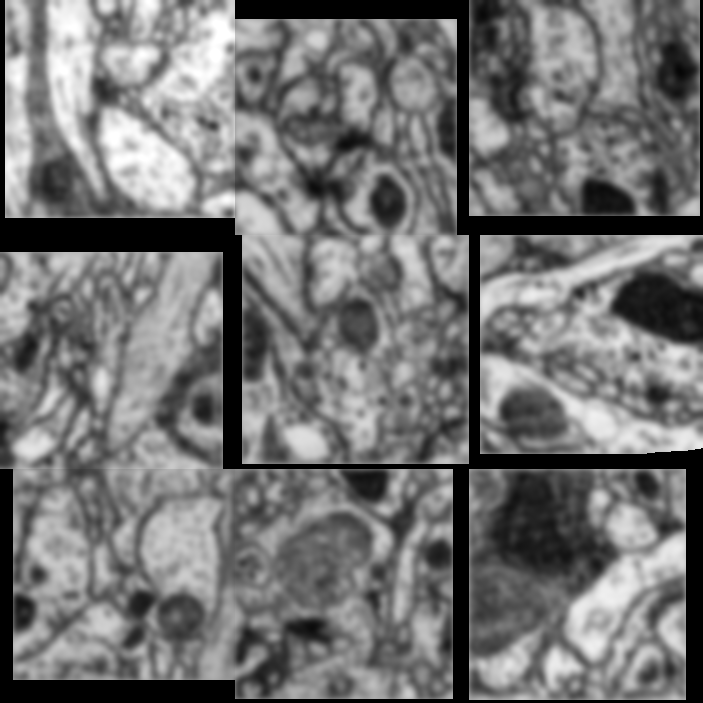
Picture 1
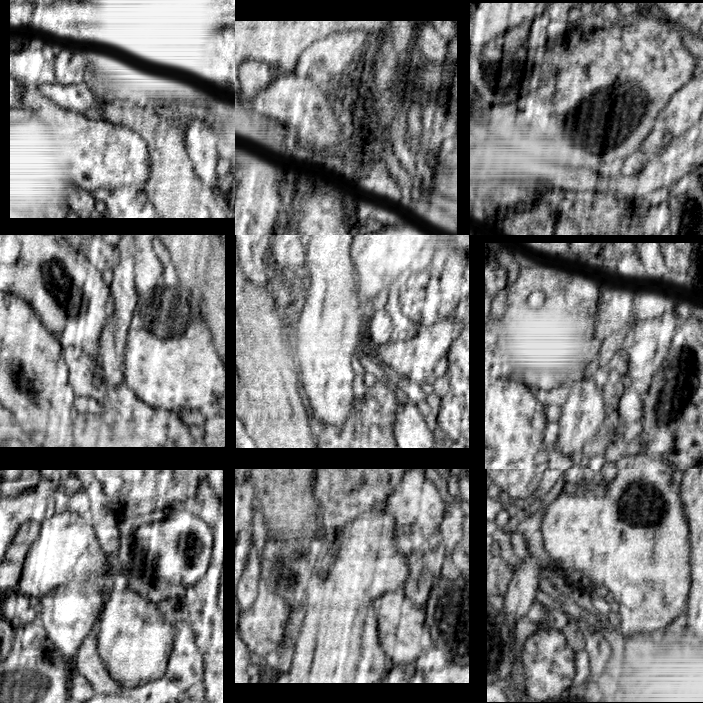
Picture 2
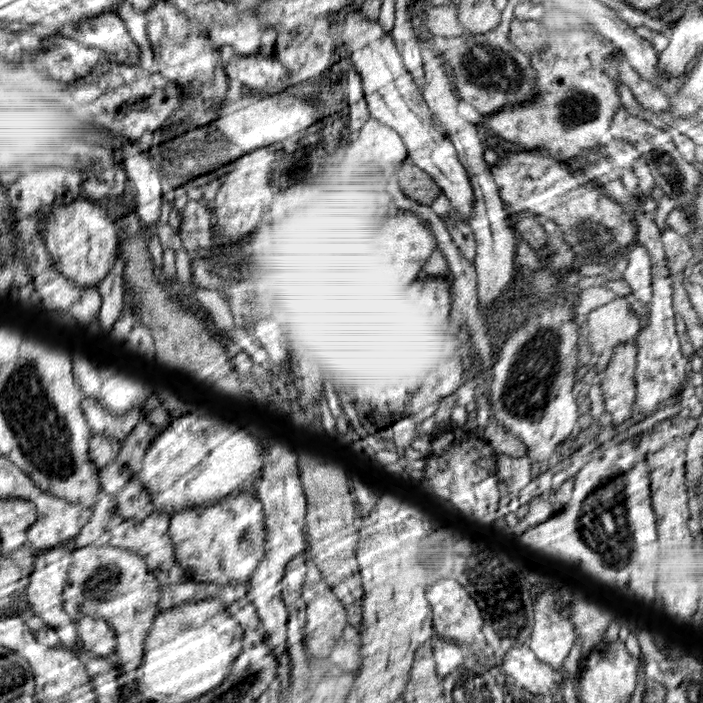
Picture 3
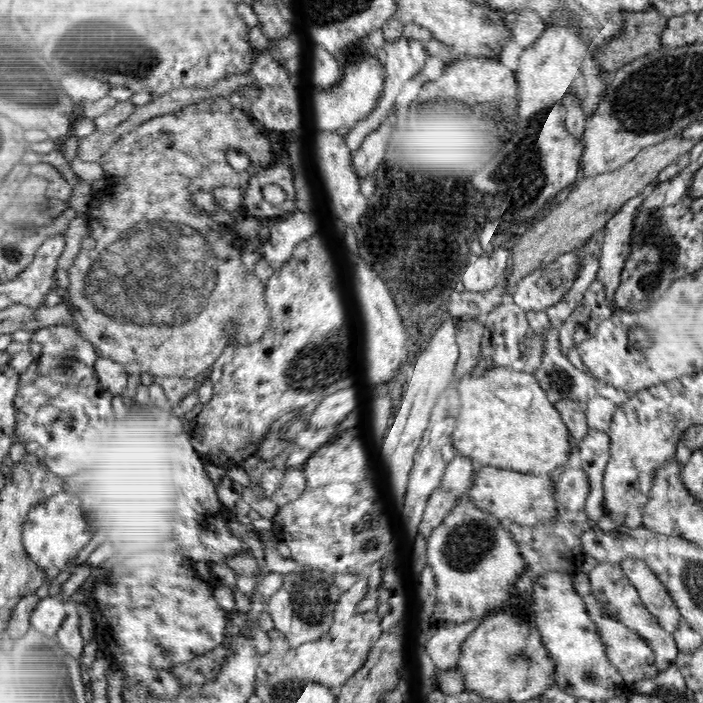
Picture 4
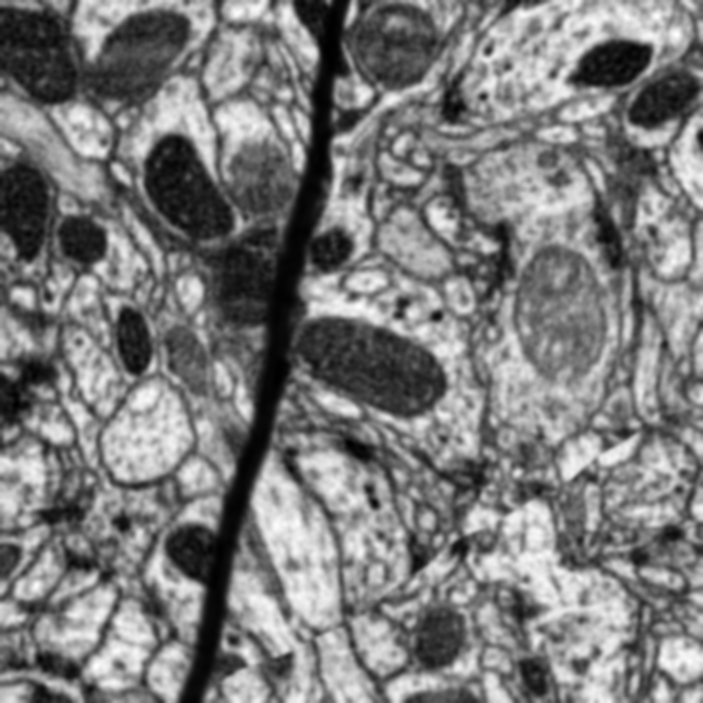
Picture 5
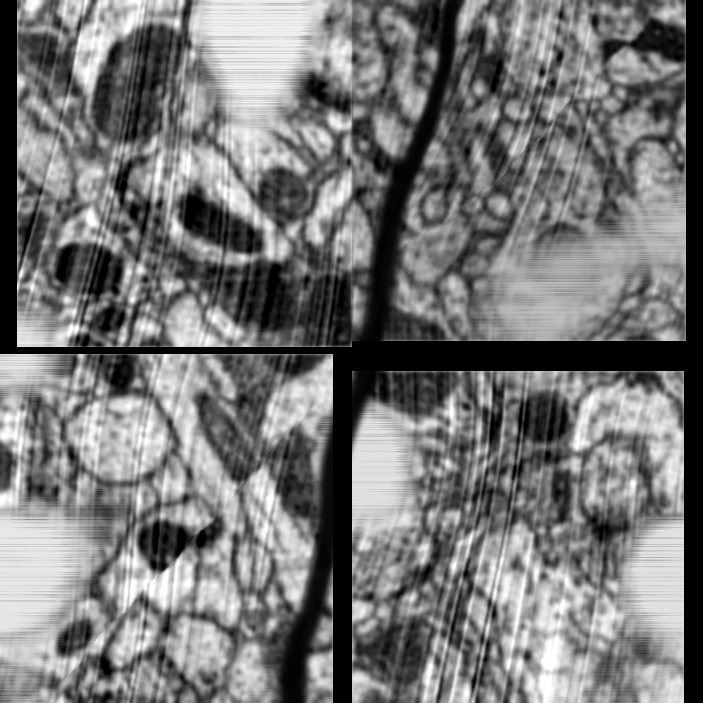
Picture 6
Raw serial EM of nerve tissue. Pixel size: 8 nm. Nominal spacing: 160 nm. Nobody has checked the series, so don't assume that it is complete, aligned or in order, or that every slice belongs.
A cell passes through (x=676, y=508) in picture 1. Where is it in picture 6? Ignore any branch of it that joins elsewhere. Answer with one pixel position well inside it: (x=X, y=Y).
(x=434, y=238)

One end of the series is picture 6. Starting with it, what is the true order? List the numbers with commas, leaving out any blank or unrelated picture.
6, 5, 4, 1, 2, 3

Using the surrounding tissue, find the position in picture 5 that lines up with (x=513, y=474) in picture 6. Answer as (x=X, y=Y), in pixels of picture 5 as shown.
(x=497, y=497)

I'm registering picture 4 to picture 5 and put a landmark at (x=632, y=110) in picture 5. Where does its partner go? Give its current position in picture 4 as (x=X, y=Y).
(x=63, y=98)

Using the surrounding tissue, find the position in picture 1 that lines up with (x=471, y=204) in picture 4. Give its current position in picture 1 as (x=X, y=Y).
(x=480, y=526)

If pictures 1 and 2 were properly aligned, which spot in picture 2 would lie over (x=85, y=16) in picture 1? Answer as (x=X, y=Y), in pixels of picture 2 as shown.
(x=350, y=424)

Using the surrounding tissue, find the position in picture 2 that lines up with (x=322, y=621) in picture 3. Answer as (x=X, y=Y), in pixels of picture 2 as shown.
(x=271, y=615)

